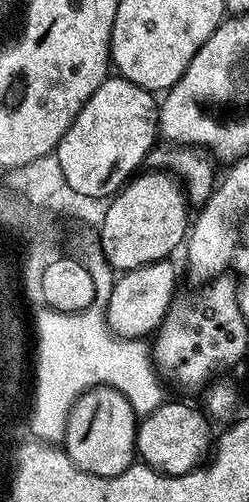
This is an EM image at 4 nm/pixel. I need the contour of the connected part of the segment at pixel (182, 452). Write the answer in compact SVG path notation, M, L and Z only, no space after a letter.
M165 400L159 408L140 419L135 431L136 457L144 465L163 474L185 474L196 470L211 446L210 419L200 409L197 410L192 410L185 402Z

